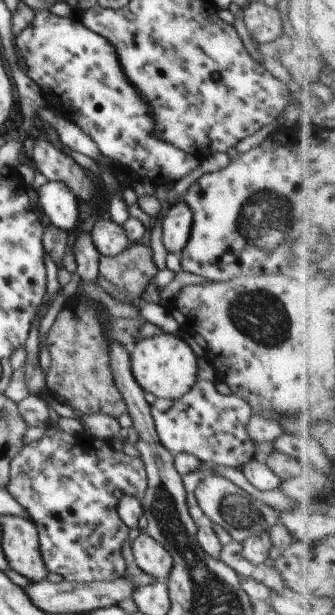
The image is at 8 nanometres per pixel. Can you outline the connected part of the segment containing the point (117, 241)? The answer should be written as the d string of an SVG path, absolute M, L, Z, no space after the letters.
M107 219L95 222L91 237L96 250L109 257L120 254L130 243L123 225Z

